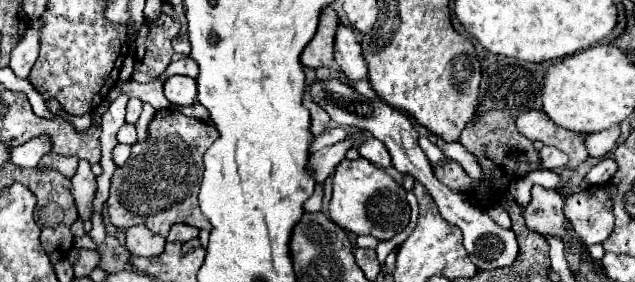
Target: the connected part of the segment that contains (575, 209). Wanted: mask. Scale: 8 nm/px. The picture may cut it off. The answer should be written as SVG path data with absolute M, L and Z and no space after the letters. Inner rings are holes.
M590 186L570 194L564 204L564 214L576 236L588 246L604 242L614 228L612 198L602 186Z

